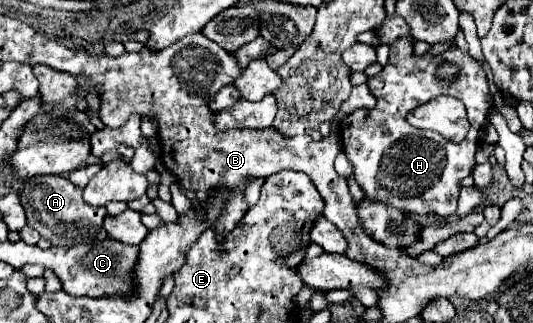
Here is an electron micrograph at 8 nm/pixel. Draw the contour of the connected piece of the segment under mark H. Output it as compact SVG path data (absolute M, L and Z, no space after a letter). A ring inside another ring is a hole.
M403 37L391 45L389 63L383 67L383 71L369 79L371 93L377 97L377 105L373 109L361 109L353 111L349 117L341 121L341 143L347 159L353 163L355 169L355 181L365 191L369 199L377 199L381 203L393 205L407 215L421 215L421 217L435 217L435 219L447 219L457 209L457 197L461 191L461 181L471 173L475 167L475 153L479 149L479 137L481 129L487 125L487 117L491 111L491 105L487 103L487 75L481 69L481 65L463 53L457 47L451 47L443 55L431 57L429 53L415 57L413 55L413 37ZM441 63L455 63L459 67L457 75L447 83L447 79L439 79L437 71ZM437 95L451 95L465 103L467 115L471 121L467 139L463 143L449 143L441 135L417 135L415 127L405 123L405 117L415 107L431 101Z

